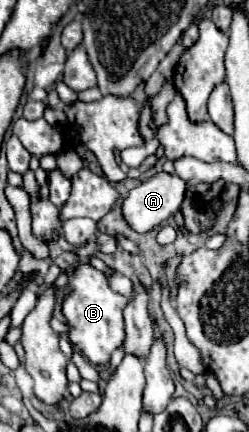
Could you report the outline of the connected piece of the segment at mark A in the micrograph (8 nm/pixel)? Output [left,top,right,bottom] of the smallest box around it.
[123,172,189,232]

